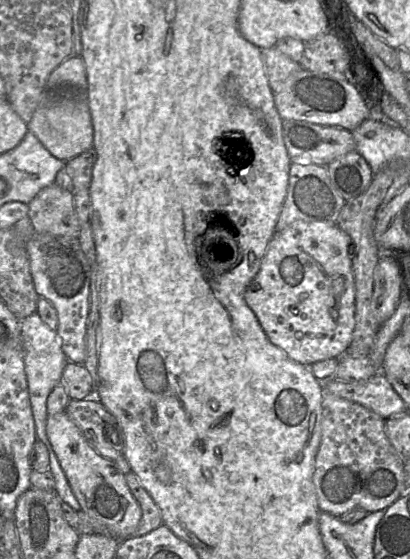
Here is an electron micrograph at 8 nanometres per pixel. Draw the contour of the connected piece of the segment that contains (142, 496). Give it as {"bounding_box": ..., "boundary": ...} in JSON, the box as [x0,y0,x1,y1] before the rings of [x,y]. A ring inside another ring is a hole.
{"bounding_box":[125,471,163,537],"boundary":[[[130,471],[127,473],[125,475],[125,480],[142,510],[141,520],[132,537],[142,536],[163,524],[162,515],[160,509],[147,490],[142,486],[139,478],[134,472]]]}

